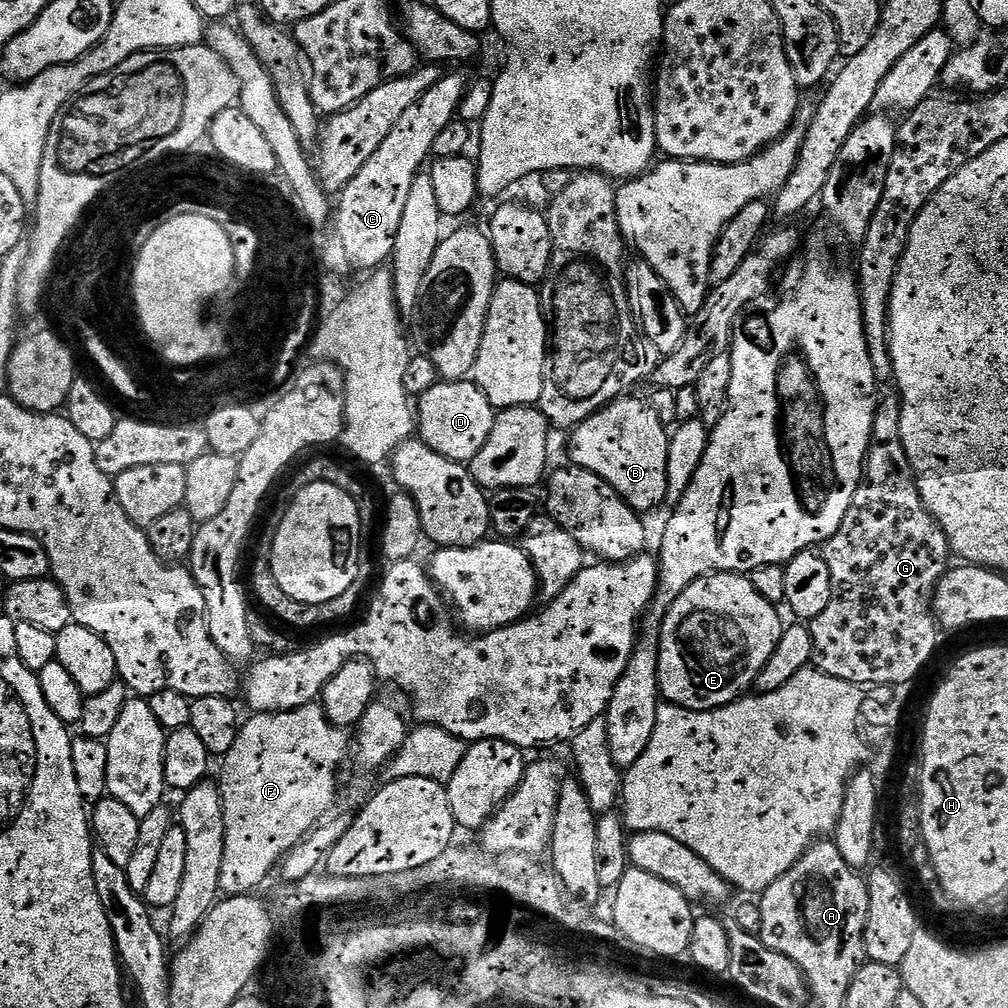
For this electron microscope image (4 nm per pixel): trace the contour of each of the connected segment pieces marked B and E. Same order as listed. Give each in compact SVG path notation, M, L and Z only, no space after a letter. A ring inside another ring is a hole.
M632 394L599 408L578 427L571 429L572 445L568 456L577 468L585 468L602 478L635 512L652 512L668 498L669 429L658 422L647 399L635 400Z
M716 572L712 576L703 576L690 582L690 586L686 586L686 590L682 590L682 594L678 594L678 598L669 606L668 611L664 614L664 623L660 625L658 686L661 697L669 704L677 704L686 710L698 710L699 712L705 712L711 708L721 708L739 700L755 685L762 666L766 666L766 662L770 662L770 654L774 654L774 650L782 638L786 624L785 621L780 621L780 616L776 612L779 612L777 605L766 602L766 598L762 598L762 594L758 594L758 590L754 590L754 582L747 575L738 572Z

